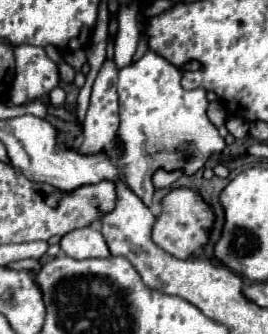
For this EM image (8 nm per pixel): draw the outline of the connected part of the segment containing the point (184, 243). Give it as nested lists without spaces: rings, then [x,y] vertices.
[[[174,189],[162,201],[162,213],[156,219],[152,239],[154,243],[158,243],[158,247],[162,247],[170,255],[178,259],[186,259],[186,255],[194,255],[196,249],[202,249],[208,243],[208,231],[212,227],[212,221],[214,221],[214,213],[202,201],[200,193],[190,189]]]

